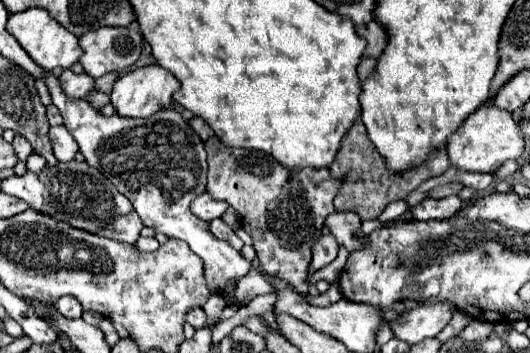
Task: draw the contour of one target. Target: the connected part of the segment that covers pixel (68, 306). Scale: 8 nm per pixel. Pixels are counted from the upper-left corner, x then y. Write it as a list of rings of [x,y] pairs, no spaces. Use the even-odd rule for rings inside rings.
[[[62,296],[58,302],[56,302],[56,310],[66,316],[66,318],[80,318],[82,314],[82,304],[74,298],[74,296]]]

